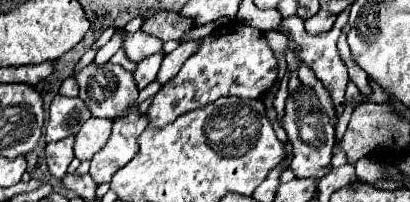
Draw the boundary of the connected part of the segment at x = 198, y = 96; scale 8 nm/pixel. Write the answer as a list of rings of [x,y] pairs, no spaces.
[[[229,21],[221,25],[221,31],[215,31],[199,41],[201,47],[185,61],[177,77],[167,81],[155,93],[147,109],[149,129],[161,129],[173,123],[175,117],[201,109],[225,95],[259,99],[277,81],[277,59],[269,49],[263,31],[239,21]]]

